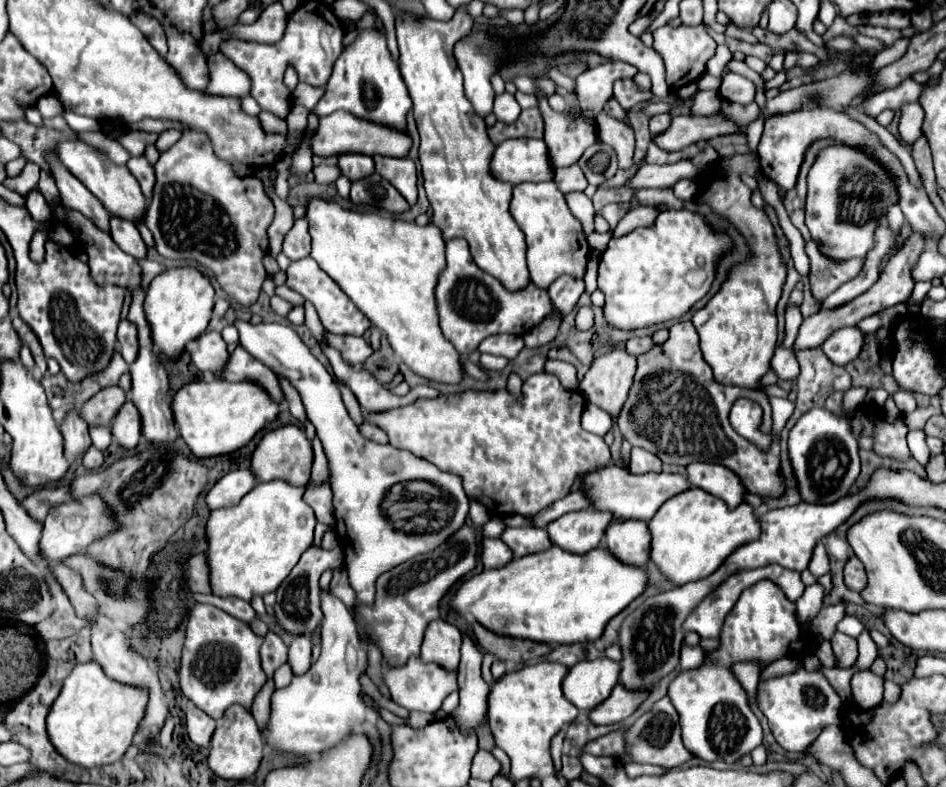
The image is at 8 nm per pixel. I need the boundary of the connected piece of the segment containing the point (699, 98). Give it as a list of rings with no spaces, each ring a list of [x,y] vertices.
[[[718,90],[699,91],[691,107],[694,115],[712,115],[721,109],[721,97]]]

